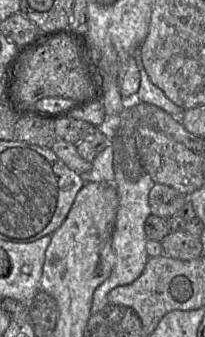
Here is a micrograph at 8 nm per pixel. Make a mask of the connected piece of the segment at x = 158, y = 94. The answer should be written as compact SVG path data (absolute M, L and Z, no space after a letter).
M140 50L134 52L134 58L140 73L140 85L134 99L139 102L153 104L181 120L184 109L173 103L160 88L152 83L144 69Z

